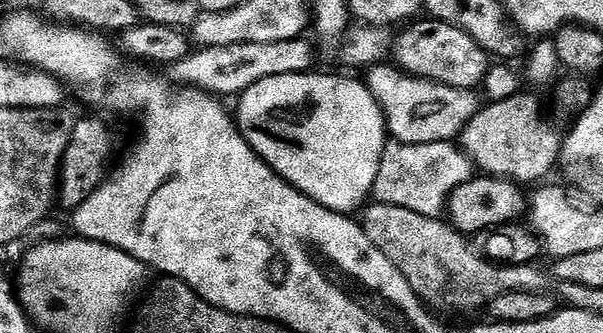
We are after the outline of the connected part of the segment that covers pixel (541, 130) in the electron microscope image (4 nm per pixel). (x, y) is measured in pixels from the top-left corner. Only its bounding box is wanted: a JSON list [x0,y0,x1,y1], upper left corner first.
[459,92,562,183]

